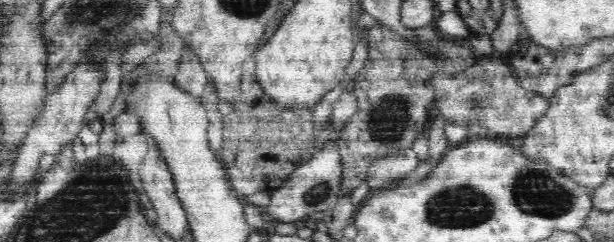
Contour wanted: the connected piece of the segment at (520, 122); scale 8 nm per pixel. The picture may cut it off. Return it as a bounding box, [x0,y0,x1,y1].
[432,58,549,139]

